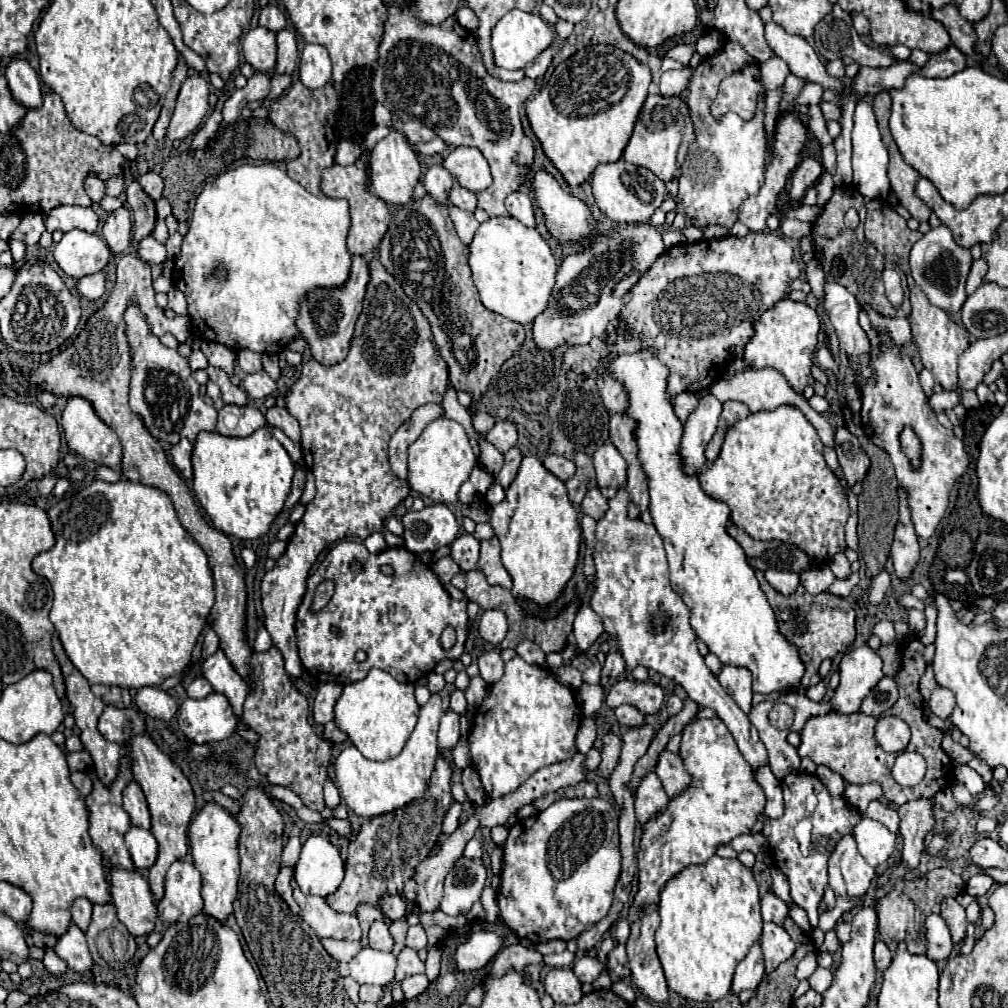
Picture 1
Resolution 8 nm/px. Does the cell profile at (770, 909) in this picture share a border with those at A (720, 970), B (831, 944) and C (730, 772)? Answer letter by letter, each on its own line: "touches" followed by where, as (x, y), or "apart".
A: touches (760, 911)
B: apart
C: apart

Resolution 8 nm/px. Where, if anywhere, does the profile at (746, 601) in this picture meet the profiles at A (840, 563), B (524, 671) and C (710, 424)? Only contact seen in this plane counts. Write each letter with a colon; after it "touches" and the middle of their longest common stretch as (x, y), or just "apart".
A: apart
B: apart
C: touches (682, 456)

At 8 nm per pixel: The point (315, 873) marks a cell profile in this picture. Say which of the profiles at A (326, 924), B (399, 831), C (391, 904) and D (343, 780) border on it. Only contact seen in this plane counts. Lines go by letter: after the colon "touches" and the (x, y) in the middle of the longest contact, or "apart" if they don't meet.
A: touches (306, 893)
B: touches (340, 882)
C: apart
D: apart

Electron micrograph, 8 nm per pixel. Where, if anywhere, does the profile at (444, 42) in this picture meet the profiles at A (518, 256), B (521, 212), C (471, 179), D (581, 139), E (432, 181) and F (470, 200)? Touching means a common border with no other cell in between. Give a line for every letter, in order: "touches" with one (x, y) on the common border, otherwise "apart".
A: touches (499, 216)
B: touches (504, 200)
C: touches (484, 157)
D: touches (529, 98)
E: apart
F: touches (477, 200)

